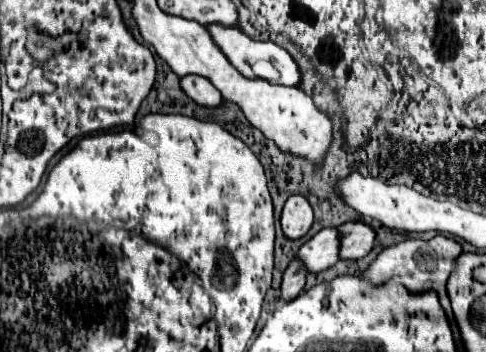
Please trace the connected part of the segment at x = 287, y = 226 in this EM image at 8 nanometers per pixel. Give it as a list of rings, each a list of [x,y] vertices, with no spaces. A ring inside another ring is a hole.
[[[302,195],[288,197],[288,201],[282,209],[282,217],[280,217],[284,235],[288,239],[304,237],[308,233],[312,221],[314,221],[314,215],[312,215],[312,207],[306,201],[306,197],[302,197]]]

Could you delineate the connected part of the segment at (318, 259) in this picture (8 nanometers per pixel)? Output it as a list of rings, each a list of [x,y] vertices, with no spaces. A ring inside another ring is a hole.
[[[322,229],[298,249],[296,257],[304,263],[308,273],[320,273],[338,261],[338,245],[336,229]]]

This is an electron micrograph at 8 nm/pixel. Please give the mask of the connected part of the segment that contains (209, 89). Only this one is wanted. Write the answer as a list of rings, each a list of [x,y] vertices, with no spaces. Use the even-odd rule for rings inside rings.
[[[184,75],[180,79],[180,87],[184,89],[184,93],[196,101],[198,105],[206,105],[206,107],[218,107],[222,103],[222,95],[220,91],[216,91],[216,87],[210,83],[210,79],[200,77],[200,75]]]

